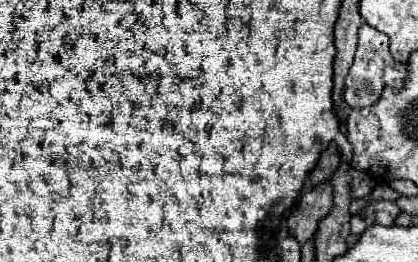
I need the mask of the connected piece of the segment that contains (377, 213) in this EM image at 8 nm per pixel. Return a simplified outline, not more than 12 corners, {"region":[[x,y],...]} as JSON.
{"region":[[370,201],[350,219],[352,235],[368,225],[392,227],[402,209],[394,201]]}

